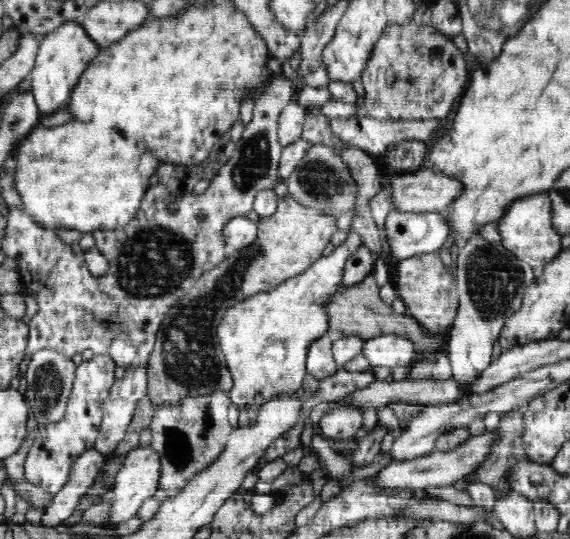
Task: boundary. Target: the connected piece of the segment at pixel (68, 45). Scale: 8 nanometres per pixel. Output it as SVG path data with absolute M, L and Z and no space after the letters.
M68 19L63 26L45 34L38 46L34 67L29 74L31 92L34 96L40 116L48 116L65 106L72 88L79 82L83 71L98 56L98 43L90 37L85 25L75 19Z

